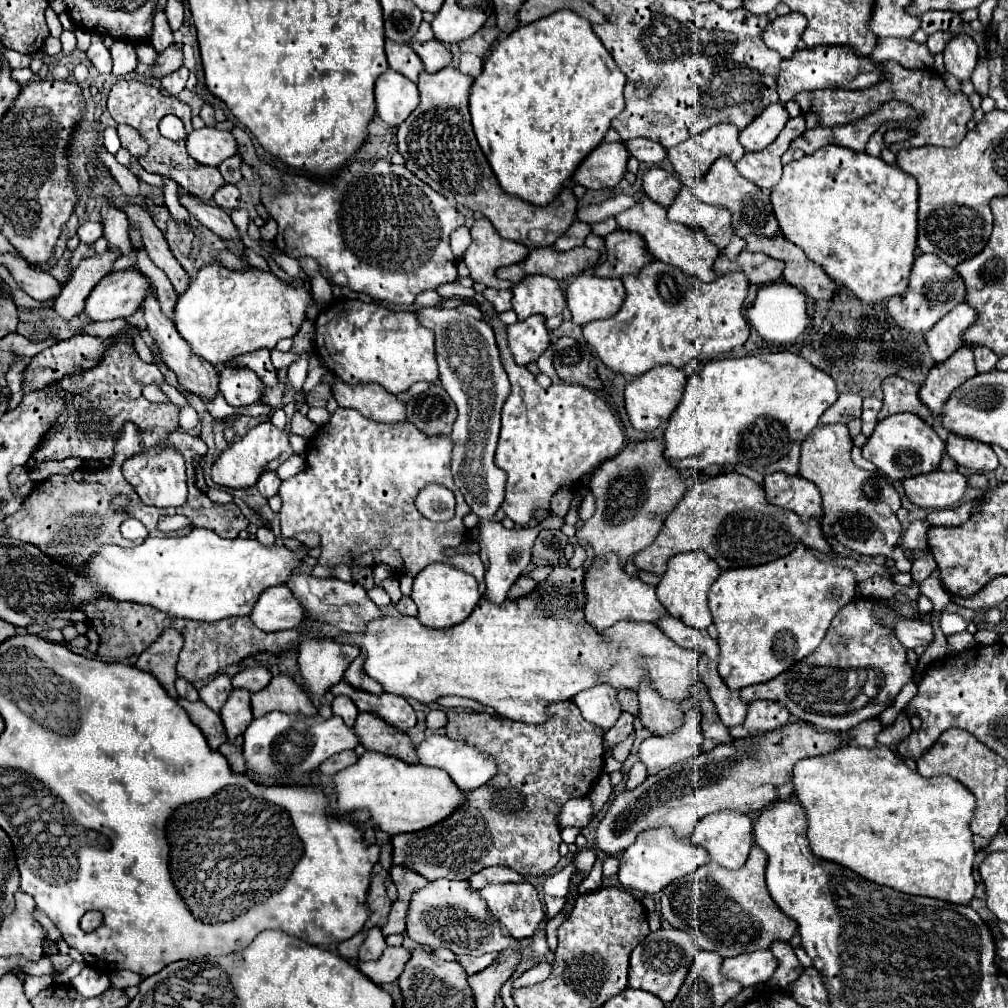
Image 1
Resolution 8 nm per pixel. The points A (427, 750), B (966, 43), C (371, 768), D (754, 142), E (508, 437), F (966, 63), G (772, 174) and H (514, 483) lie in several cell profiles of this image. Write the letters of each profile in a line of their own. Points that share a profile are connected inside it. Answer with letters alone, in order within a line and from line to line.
A
B F
C
D
E H
G

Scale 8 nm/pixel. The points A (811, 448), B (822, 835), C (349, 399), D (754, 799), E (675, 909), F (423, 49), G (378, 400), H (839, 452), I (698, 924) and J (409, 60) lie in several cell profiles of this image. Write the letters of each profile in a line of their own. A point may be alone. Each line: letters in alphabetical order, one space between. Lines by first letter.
A H
B
C G
D
E I
F
J

